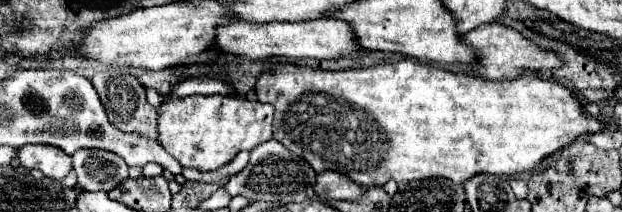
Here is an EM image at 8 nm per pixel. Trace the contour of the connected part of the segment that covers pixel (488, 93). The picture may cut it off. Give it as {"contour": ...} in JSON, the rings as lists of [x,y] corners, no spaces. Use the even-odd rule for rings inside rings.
{"contour":[[[399,60],[395,64],[381,64],[381,66],[373,66],[373,68],[363,68],[363,70],[313,70],[309,66],[295,66],[295,64],[275,64],[275,68],[271,72],[265,72],[259,76],[257,84],[255,84],[255,94],[261,102],[269,102],[275,106],[275,120],[273,120],[273,138],[279,140],[285,148],[289,148],[293,154],[301,156],[303,160],[307,160],[313,170],[317,174],[327,172],[327,170],[335,170],[341,174],[347,174],[353,182],[357,182],[359,186],[371,188],[371,186],[383,186],[387,180],[395,180],[395,182],[409,182],[409,180],[423,180],[423,178],[447,178],[451,182],[461,184],[463,180],[471,178],[473,174],[479,172],[489,172],[489,174],[497,174],[497,176],[513,176],[525,170],[533,170],[545,156],[553,154],[555,150],[567,146],[573,138],[581,136],[581,134],[591,134],[591,132],[599,132],[605,128],[603,122],[583,116],[581,106],[577,102],[577,98],[573,96],[573,92],[569,88],[565,88],[563,84],[557,82],[549,82],[549,80],[541,80],[535,74],[523,74],[517,80],[483,80],[481,76],[475,74],[465,74],[465,72],[449,72],[449,70],[441,70],[435,68],[431,64],[421,64],[415,60]]]}

